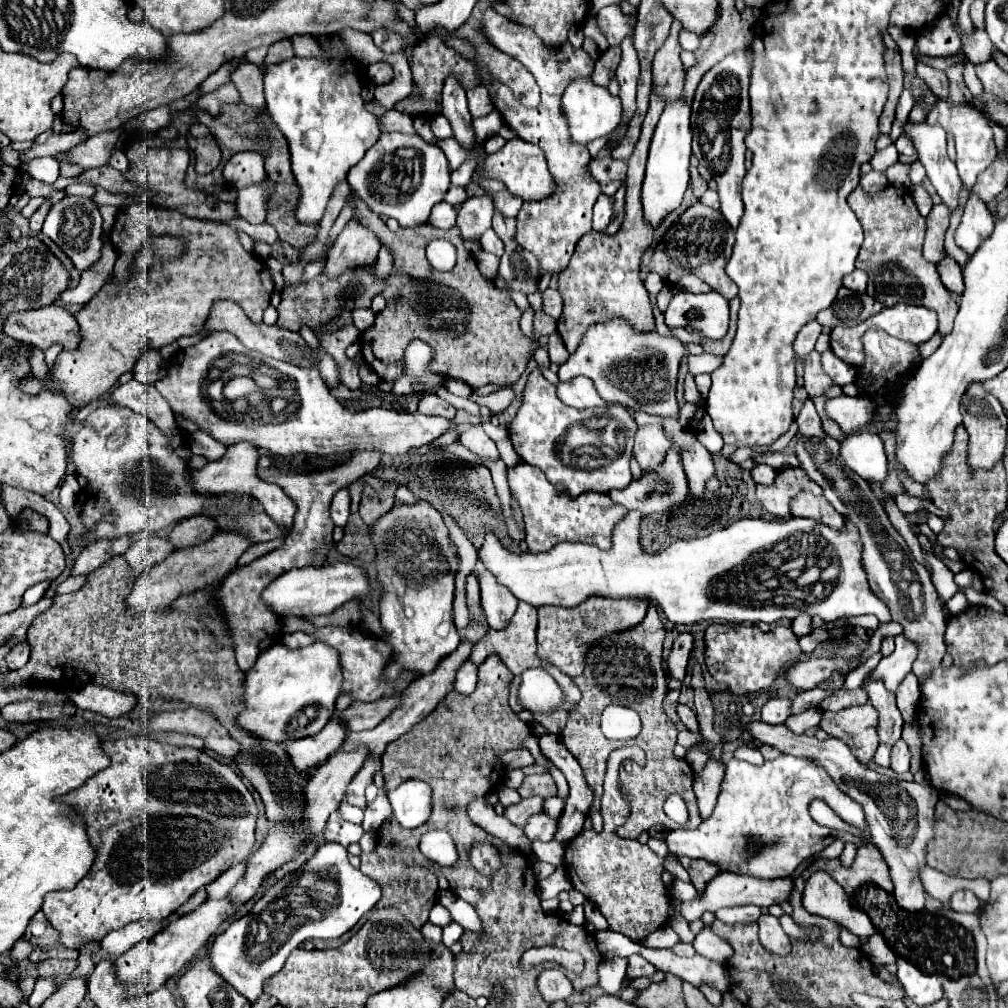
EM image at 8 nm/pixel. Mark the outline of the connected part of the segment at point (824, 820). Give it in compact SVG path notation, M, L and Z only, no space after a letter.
M814 800L809 806L809 812L813 820L816 820L820 826L828 826L828 828L834 828L834 830L846 830L846 832L850 832L850 834L854 834L858 838L864 836L864 832L852 830L850 826L844 826L840 822L840 818L832 812L832 808L822 800Z

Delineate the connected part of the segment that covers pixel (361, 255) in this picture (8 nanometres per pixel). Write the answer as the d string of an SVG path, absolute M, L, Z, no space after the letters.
M352 218L346 222L344 230L334 242L334 248L330 250L326 270L330 274L338 274L340 270L346 270L346 266L356 266L356 262L374 262L380 250L378 236L360 220Z

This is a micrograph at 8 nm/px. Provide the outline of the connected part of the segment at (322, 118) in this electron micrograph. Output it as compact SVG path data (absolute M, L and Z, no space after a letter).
M334 34L334 36L328 40L328 44L322 46L322 52L324 52L324 58L292 58L292 60L286 60L286 62L280 62L280 64L270 64L270 66L266 66L266 72L264 72L264 94L266 94L268 114L270 114L272 122L278 126L278 130L280 130L280 132L286 136L286 140L288 140L292 172L294 172L294 178L296 178L298 190L300 190L298 206L296 206L294 216L296 216L296 222L298 222L298 224L304 224L304 226L318 226L318 224L320 224L320 220L322 220L324 214L326 214L326 206L328 206L328 202L330 202L330 198L332 198L334 188L336 188L342 180L346 180L348 170L350 170L352 166L356 166L356 164L362 160L364 152L366 152L366 150L378 140L378 136L380 136L378 118L376 118L374 114L370 114L370 112L364 108L362 90L368 86L368 74L366 74L366 68L362 66L362 62L360 62L360 66L358 66L356 60L350 60L350 50L348 50L348 46L342 42L342 38L340 38L338 34Z

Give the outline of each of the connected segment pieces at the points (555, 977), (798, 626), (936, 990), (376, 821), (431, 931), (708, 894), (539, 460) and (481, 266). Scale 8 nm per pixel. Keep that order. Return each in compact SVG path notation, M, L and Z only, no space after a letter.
M544 970L538 976L538 990L540 990L542 998L550 1004L554 1004L558 1000L566 1000L574 992L570 980L560 970Z
M801 613L792 621L792 631L798 637L809 634L811 631L811 617L807 614Z
M898 958L896 976L898 976L898 982L902 984L902 988L906 990L906 994L918 1006L926 1006L926 1004L932 1004L932 1002L938 1002L940 998L944 998L944 990L942 990L938 976L922 974L910 962L902 962L902 958Z
M385 787L378 791L378 795L374 802L364 810L364 819L362 827L365 832L375 832L381 824L392 815L392 807L387 798Z
M429 921L426 922L426 926L421 928L425 944L429 947L440 944L442 942L442 931L443 929L441 927L434 925Z
M720 872L714 880L708 882L704 892L698 892L694 900L682 902L682 910L680 914L688 920L700 920L704 912L718 912L720 908L732 908L732 906L746 906L746 904L754 904L760 908L768 908L772 904L780 904L784 900L788 900L788 894L792 890L792 880L790 878L782 878L782 880L764 880L764 878L756 878L756 876L746 876L746 874L732 874L732 872Z
M536 368L528 376L518 416L508 426L514 450L528 464L538 466L546 478L560 484L570 498L582 492L608 492L632 482L630 456L634 446L636 422L620 406L604 410L572 410L566 406L542 372Z
M480 250L474 258L476 258L476 262L478 262L478 270L484 272L488 280L494 280L496 270L498 270L498 266L496 266L496 256L492 256L492 254Z

